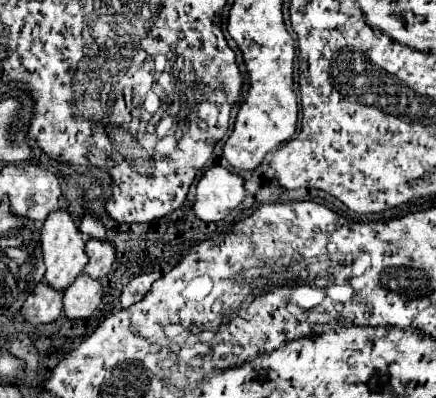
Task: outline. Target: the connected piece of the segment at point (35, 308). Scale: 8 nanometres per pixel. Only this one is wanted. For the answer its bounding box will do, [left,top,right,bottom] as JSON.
[22,283,62,325]

